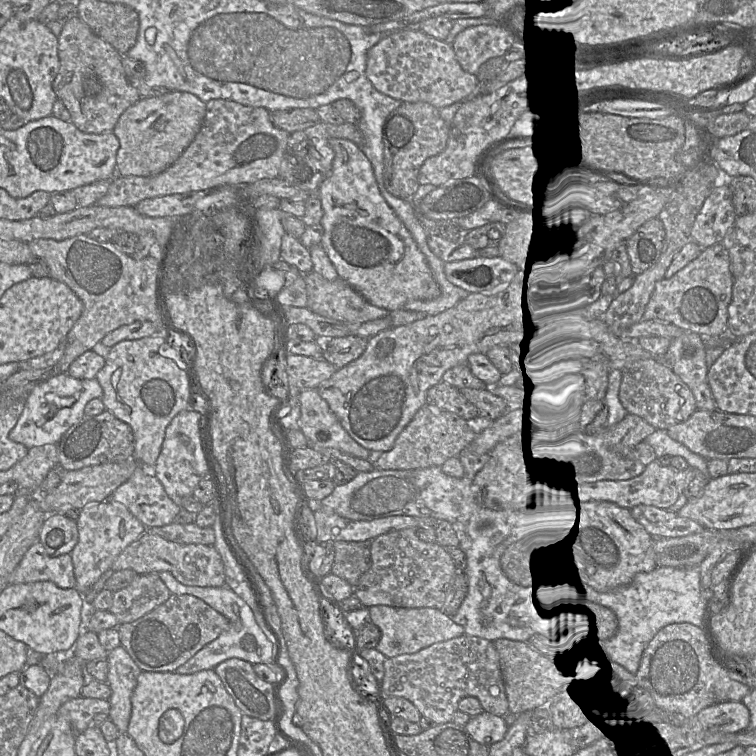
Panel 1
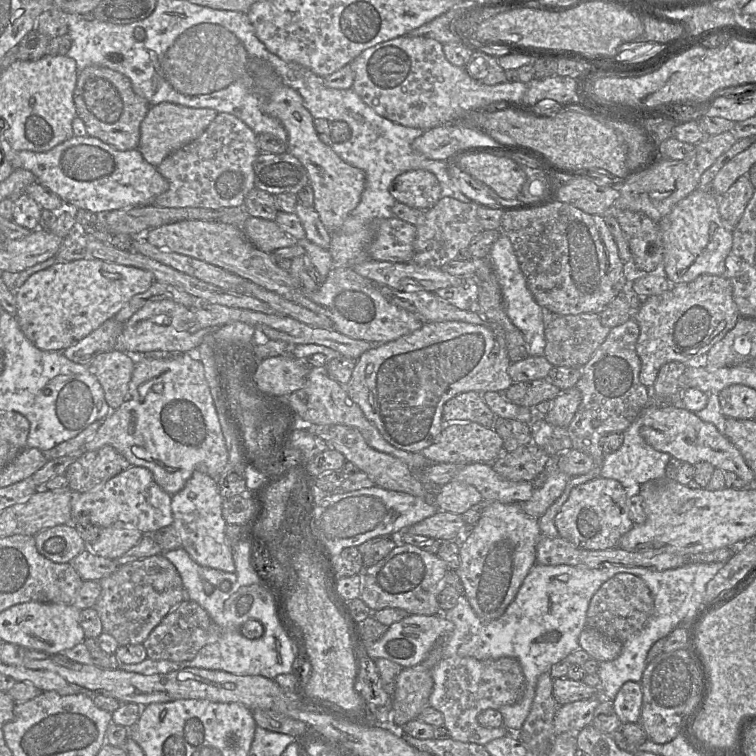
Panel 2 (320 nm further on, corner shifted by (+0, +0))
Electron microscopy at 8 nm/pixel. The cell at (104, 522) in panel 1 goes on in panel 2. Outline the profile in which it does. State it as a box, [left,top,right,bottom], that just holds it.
[88,524,143,559]

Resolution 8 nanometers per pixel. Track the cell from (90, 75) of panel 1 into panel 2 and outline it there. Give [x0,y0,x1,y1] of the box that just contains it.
[74,66,150,151]

